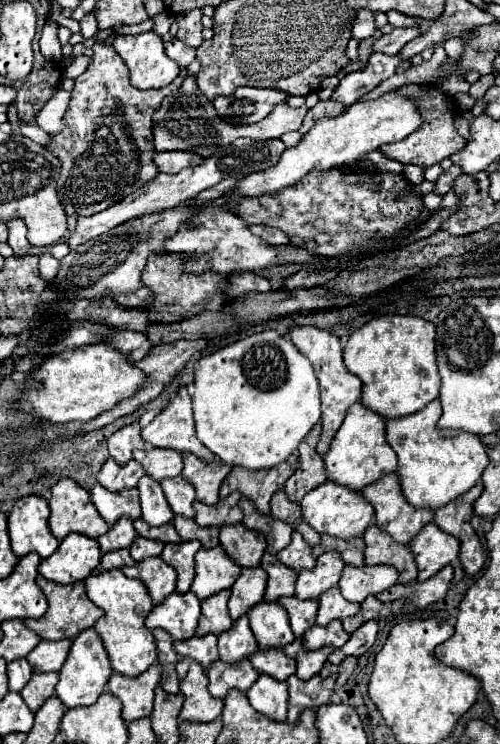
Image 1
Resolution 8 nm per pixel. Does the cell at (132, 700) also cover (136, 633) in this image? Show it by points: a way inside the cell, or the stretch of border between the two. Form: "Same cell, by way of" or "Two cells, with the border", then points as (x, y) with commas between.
Two cells, with the border (113, 672), (123, 673), (128, 677), (137, 677), (138, 675), (140, 675), (140, 673), (144, 673), (144, 671), (147, 671), (154, 663), (157, 662)

